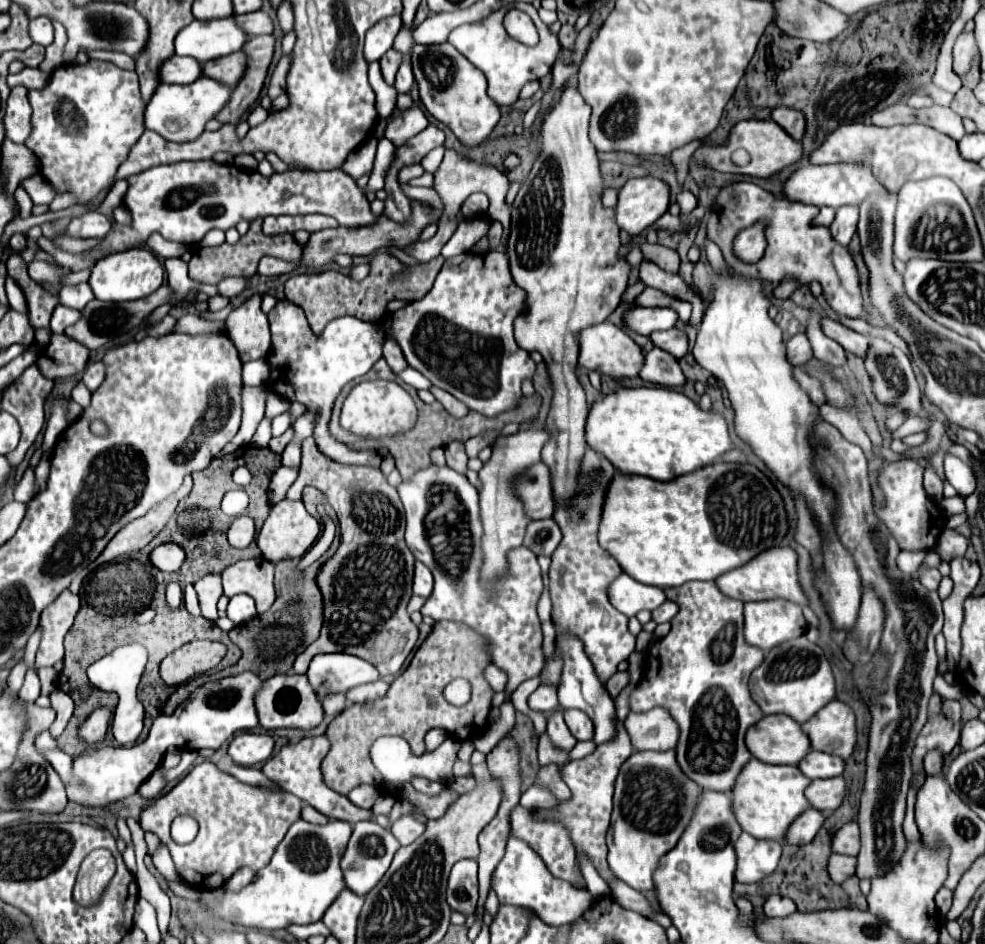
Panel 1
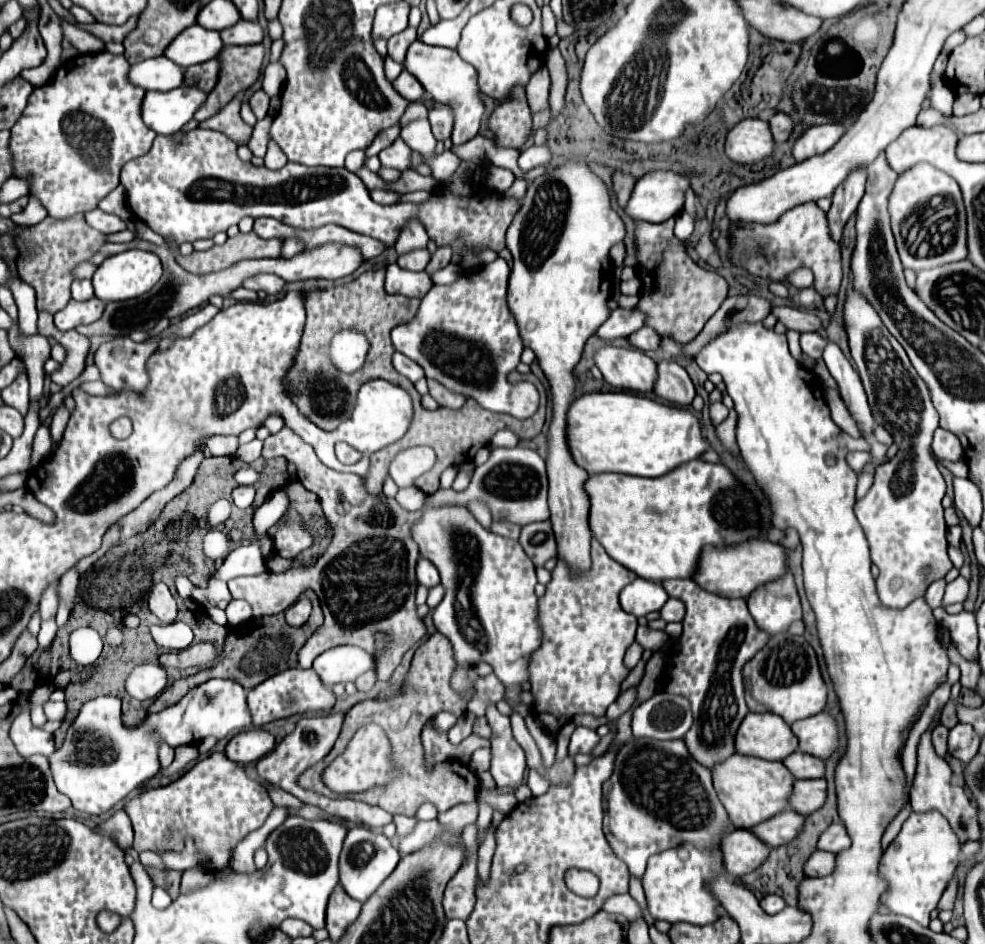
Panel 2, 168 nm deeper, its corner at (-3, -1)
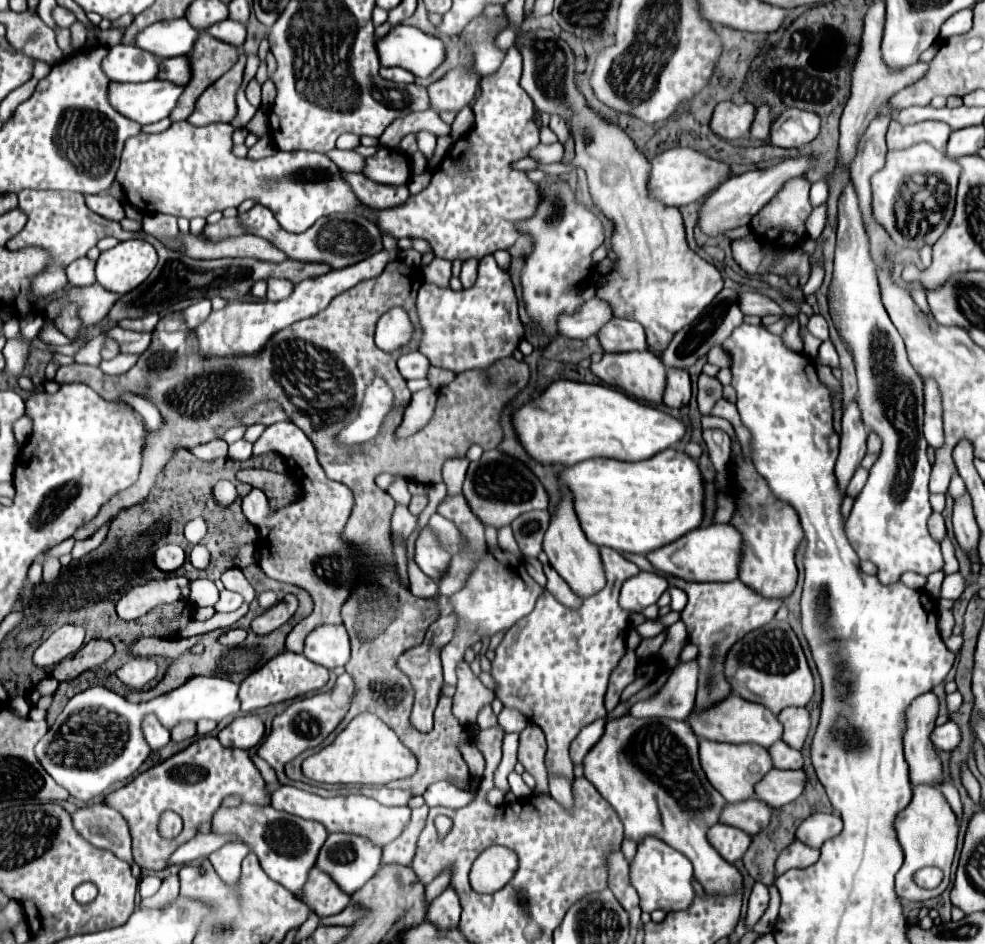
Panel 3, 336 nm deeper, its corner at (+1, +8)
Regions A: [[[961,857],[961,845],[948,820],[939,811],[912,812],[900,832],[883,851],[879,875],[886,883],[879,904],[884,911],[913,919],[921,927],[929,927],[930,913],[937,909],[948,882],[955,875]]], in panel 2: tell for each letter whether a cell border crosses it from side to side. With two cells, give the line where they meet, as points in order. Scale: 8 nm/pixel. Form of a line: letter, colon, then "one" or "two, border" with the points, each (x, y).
A: one

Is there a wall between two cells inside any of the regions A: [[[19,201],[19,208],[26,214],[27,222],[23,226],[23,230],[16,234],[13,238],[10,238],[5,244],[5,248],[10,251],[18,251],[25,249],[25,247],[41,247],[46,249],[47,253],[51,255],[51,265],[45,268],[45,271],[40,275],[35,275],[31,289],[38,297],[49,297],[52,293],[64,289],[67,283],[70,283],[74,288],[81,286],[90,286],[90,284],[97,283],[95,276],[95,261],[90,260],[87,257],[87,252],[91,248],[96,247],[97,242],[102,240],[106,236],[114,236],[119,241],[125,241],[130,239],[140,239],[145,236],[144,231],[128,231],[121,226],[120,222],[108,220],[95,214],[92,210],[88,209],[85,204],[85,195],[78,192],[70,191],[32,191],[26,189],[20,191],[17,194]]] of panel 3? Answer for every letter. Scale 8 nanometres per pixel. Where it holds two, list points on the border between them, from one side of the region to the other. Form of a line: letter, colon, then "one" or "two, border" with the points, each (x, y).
A: two, border (86, 257), (78, 257), (64, 270), (67, 282)

